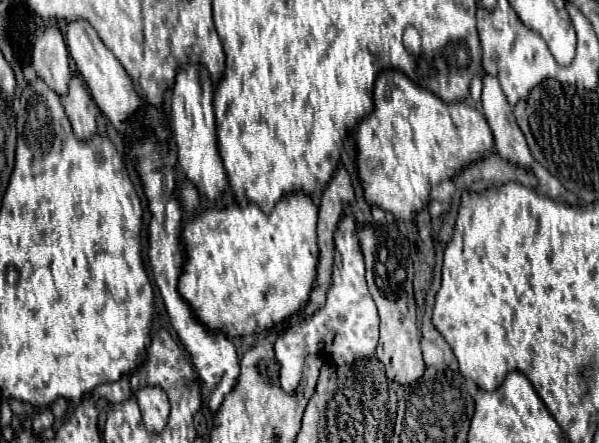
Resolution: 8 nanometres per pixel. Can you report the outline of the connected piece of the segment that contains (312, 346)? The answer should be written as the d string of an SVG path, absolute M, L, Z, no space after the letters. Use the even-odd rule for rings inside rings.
M343 217L335 231L335 263L333 281L327 289L327 301L313 317L303 317L285 327L275 341L275 357L279 361L279 383L287 395L293 395L301 381L305 357L309 353L327 355L333 365L353 365L355 361L373 359L379 341L379 315L367 291L365 261L359 247L359 227L353 217Z

